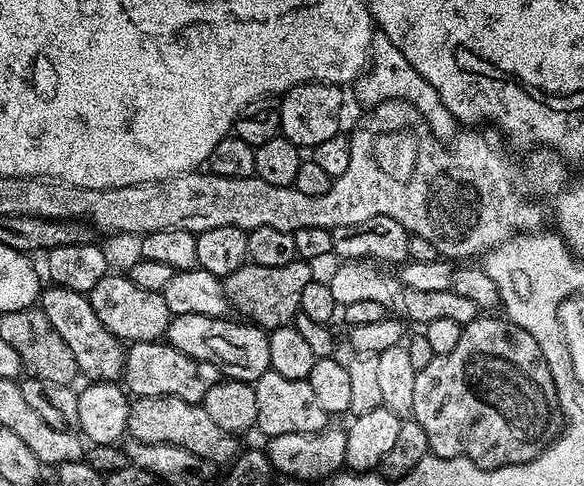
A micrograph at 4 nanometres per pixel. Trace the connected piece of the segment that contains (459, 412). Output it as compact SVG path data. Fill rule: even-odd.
M478 315L471 323L464 325L459 335L459 343L455 343L455 347L451 347L451 351L436 354L431 359L431 363L427 363L427 367L418 369L415 375L415 399L413 400L411 417L412 420L419 423L419 427L423 427L423 431L427 431L427 443L436 456L464 455L479 465L496 467L518 461L530 461L533 457L544 453L557 440L563 428L563 397L557 394L557 385L553 382L548 367L541 362L542 342L531 339L531 335L527 331L523 331L523 327L519 327L514 321L508 320L504 316L489 316L493 315Z

